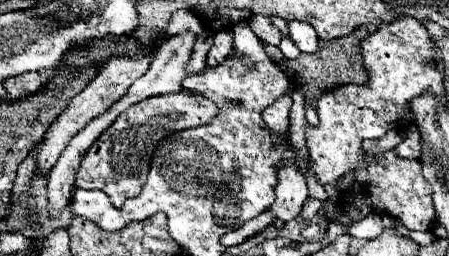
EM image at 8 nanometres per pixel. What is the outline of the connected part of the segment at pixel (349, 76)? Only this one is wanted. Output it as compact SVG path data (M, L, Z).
M369 25L365 27L357 27L351 35L341 37L341 39L331 39L331 41L319 41L319 51L315 53L301 53L299 59L285 59L283 65L279 65L283 71L295 71L295 87L301 87L305 91L305 99L307 103L311 103L311 107L317 107L317 101L321 99L321 95L325 91L333 91L345 83L359 83L363 85L367 81L367 71L363 69L361 63L361 49L359 43L363 39L363 35L369 33Z

